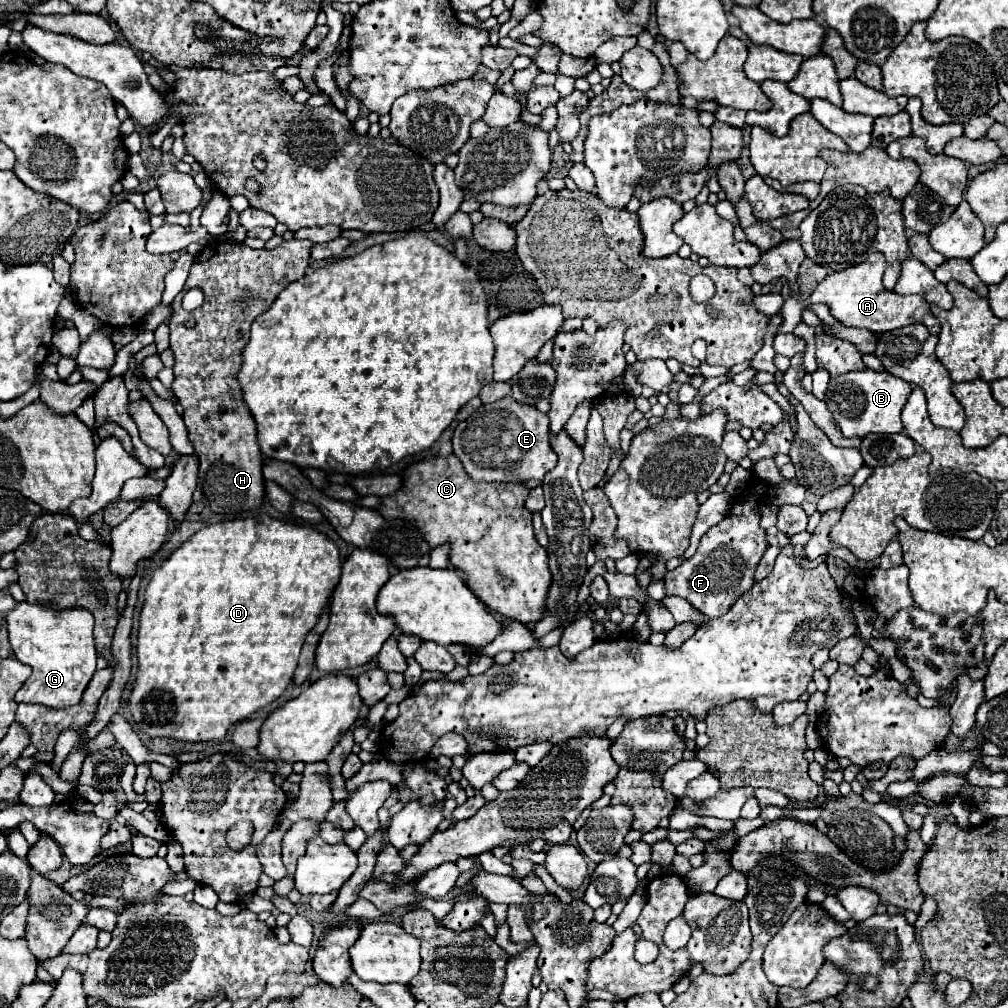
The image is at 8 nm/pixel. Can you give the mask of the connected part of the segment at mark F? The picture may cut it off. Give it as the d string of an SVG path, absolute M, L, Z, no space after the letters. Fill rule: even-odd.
M763 458L753 464L751 468L753 482L749 484L749 502L739 500L739 506L733 506L731 512L721 520L719 524L711 526L701 542L697 552L687 558L679 568L665 574L663 582L667 584L667 594L685 598L693 608L697 608L707 618L719 618L723 612L735 604L735 600L747 592L753 586L753 574L755 568L767 550L765 544L765 530L759 526L761 520L761 504L765 502L765 496L769 492L769 486L791 482L797 484L797 480L787 480L781 476L777 464L773 458Z

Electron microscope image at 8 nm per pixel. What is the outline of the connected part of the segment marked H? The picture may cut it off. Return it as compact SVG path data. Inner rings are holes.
M291 240L283 242L275 250L253 250L245 244L233 242L211 242L197 256L189 270L189 278L185 282L185 292L191 288L201 288L205 292L205 302L201 308L187 312L181 308L181 298L173 300L173 314L169 320L171 328L171 350L175 354L175 382L173 394L183 406L183 420L189 432L189 440L199 456L199 482L201 490L215 514L235 516L249 514L249 510L257 510L263 500L263 456L257 446L255 436L255 420L251 418L241 388L235 380L237 370L241 366L241 350L249 340L249 328L255 316L265 312L275 296L291 282L305 276L305 270L311 260L311 240ZM195 318L195 326L187 328L185 322Z

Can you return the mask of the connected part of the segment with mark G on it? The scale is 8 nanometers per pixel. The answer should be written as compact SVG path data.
M19 602L7 614L7 630L13 654L19 662L33 668L27 684L17 692L17 702L45 704L51 708L67 708L81 700L95 668L95 620L87 608L65 608L57 610L47 604Z

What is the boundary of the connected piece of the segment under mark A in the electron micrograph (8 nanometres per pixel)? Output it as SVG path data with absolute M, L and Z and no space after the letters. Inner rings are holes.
M877 252L877 254L871 254L869 260L863 264L855 264L843 272L827 274L825 280L819 282L819 286L813 290L813 294L805 302L794 300L795 296L791 292L790 298L784 303L781 310L784 322L774 336L779 333L792 333L796 325L801 322L803 308L815 304L815 302L827 304L833 318L839 320L841 324L855 326L855 328L867 328L875 334L903 328L903 326L917 324L917 322L925 324L931 334L939 334L939 324L937 324L935 316L931 314L927 300L923 300L923 296L919 296L919 294L899 296L891 290L885 290L881 284L883 270L885 270L885 258L881 252Z

